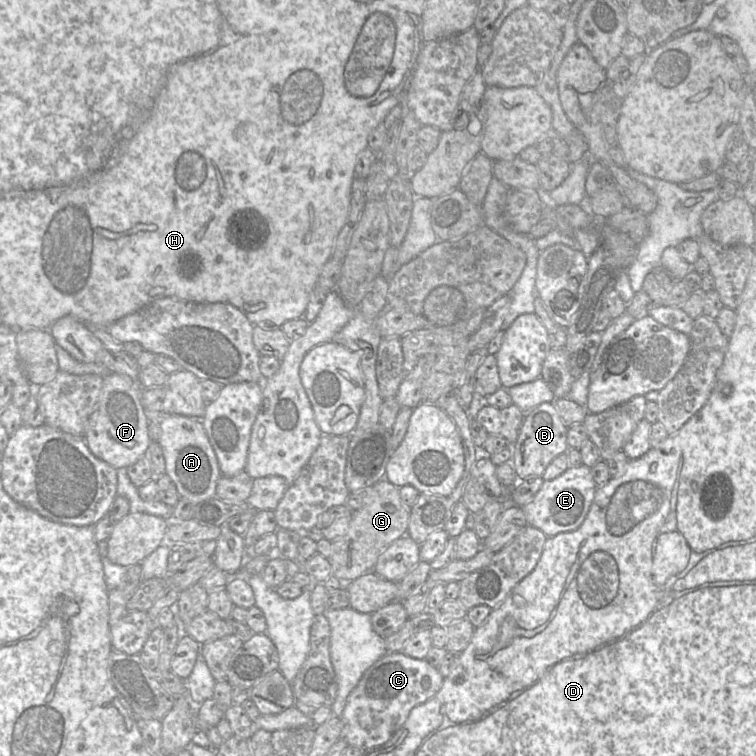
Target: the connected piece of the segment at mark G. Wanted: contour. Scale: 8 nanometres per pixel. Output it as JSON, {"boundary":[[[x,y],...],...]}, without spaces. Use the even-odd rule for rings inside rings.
{"boundary":[[[382,479],[363,490],[367,492],[366,505],[352,511],[347,533],[331,541],[332,553],[327,560],[332,575],[339,580],[353,581],[365,574],[375,573],[379,556],[393,541],[407,535],[411,507],[402,501],[399,488]]]}

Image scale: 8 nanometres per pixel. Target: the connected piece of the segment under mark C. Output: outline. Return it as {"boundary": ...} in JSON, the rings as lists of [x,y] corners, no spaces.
{"boundary":[[[388,652],[362,676],[348,696],[342,714],[342,739],[348,746],[364,751],[380,747],[402,727],[415,707],[432,699],[441,689],[444,678],[425,659],[416,659],[403,652]]]}

